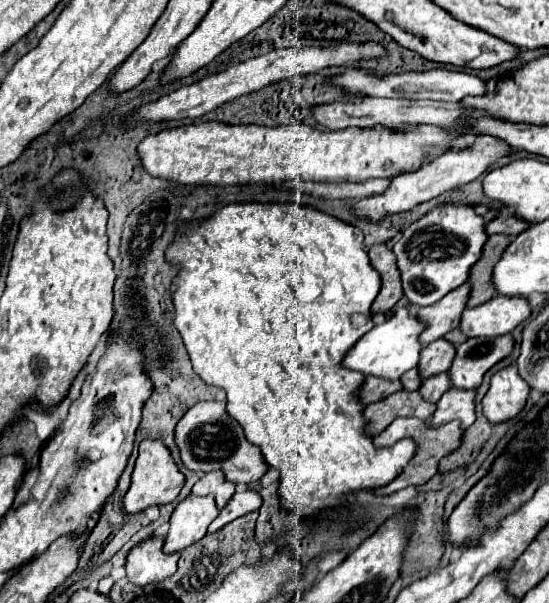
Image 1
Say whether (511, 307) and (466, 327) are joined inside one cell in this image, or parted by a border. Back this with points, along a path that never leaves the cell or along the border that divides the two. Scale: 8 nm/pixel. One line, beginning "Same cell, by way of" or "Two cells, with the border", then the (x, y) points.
Same cell, by way of (474, 315), (466, 325)

